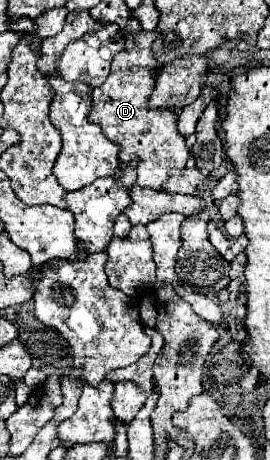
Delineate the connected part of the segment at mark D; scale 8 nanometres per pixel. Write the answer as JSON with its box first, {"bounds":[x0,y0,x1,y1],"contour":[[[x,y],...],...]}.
{"bounds":[89,32,191,190],"contour":[[[137,32],[133,50],[121,50],[113,56],[111,74],[103,86],[93,88],[93,108],[89,122],[99,124],[103,134],[119,144],[119,160],[141,160],[137,164],[137,184],[159,190],[171,170],[183,170],[191,160],[185,138],[177,132],[177,114],[173,110],[149,110],[147,100],[155,86],[151,44],[157,32]]]}

